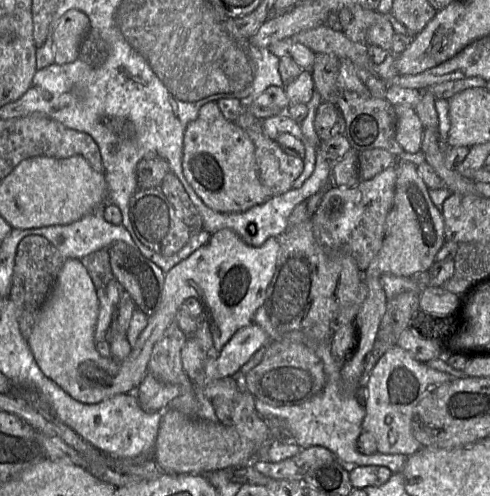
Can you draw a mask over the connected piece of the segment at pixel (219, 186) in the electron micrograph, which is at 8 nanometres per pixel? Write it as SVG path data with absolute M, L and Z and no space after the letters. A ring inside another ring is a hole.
M217 101L204 104L196 120L184 134L183 172L197 195L211 209L222 213L239 213L265 203L273 194L258 176L255 146L235 123L225 119Z

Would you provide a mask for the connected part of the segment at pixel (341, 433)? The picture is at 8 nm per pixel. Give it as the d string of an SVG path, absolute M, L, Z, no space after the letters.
M327 370L326 383L322 391L312 399L293 406L272 406L260 399L254 398L257 413L262 418L277 418L288 426L291 432L291 441L301 449L311 446L321 446L331 451L336 461L344 467L383 466L392 473L401 473L407 460L407 456L401 454L363 455L357 451L357 439L361 435L362 422L365 417L365 407L360 405L355 392L349 392L348 386L333 379L329 379Z

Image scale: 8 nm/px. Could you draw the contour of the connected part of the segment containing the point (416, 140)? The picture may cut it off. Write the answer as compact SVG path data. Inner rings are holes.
M397 104L394 106L394 111L397 143L407 153L419 152L424 128L415 109L405 104Z

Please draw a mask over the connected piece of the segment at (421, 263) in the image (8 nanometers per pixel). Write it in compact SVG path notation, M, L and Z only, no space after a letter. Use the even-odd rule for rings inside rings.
M397 159L395 171L397 179L394 200L386 218L383 244L377 256L363 272L364 277L380 277L384 274L412 277L416 273L428 271L445 242L442 214L432 203L428 188L418 175L416 166Z

